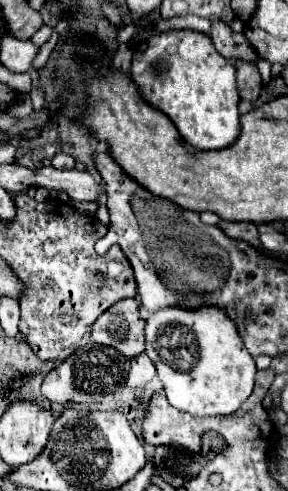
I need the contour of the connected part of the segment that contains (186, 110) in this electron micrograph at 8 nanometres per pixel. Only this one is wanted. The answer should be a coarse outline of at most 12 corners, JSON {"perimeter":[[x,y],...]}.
{"perimeter":[[210,36],[142,42],[130,78],[198,150],[240,134],[232,60]]}

